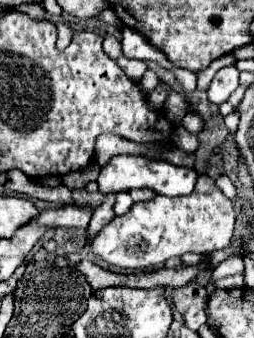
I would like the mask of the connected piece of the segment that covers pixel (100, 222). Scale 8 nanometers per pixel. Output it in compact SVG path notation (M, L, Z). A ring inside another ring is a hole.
M116 193L106 194L104 202L95 210L86 229L86 243L93 239L114 218L113 205L115 197Z

